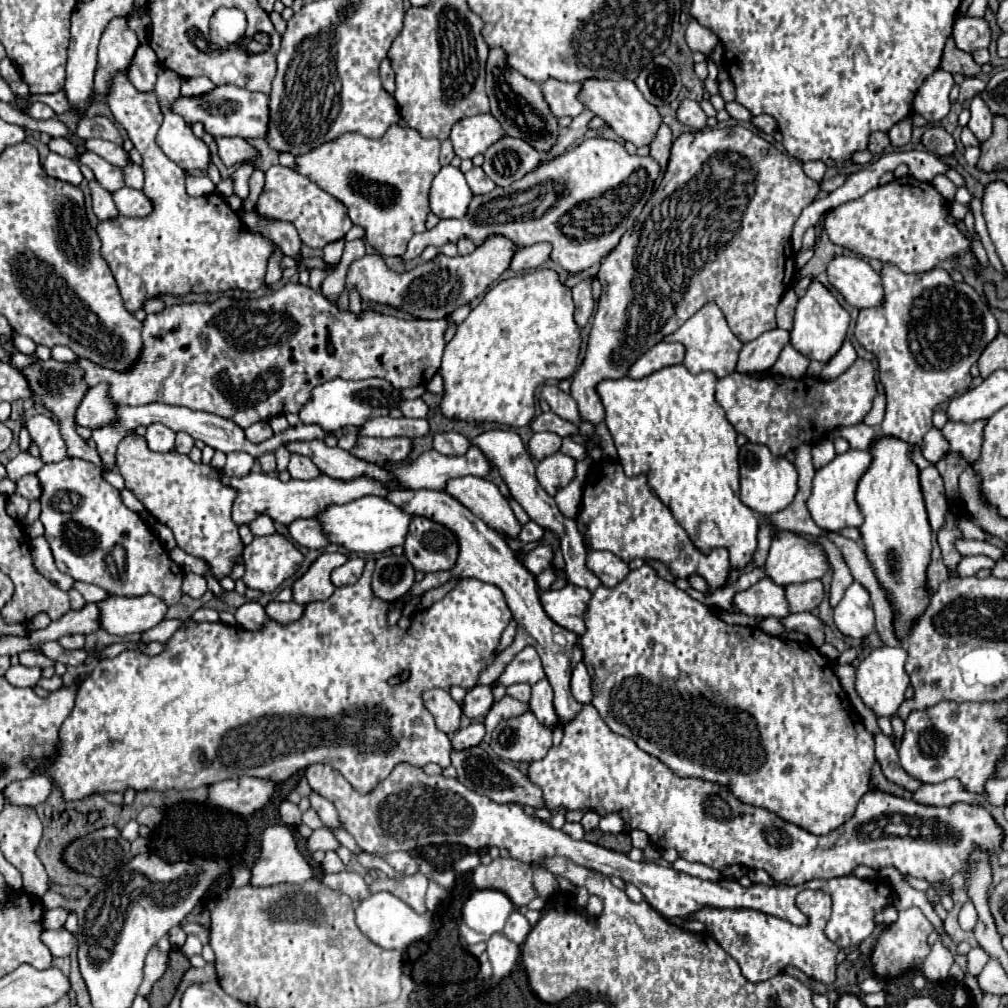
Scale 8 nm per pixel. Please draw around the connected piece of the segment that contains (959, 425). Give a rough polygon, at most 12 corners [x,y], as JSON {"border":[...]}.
{"border":[[987,420],[947,422],[949,452],[967,464],[979,460]]}

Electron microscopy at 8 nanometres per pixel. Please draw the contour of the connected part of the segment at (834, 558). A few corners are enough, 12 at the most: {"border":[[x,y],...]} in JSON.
{"border":[[827,536],[819,544],[833,564],[831,606],[837,606],[843,592],[853,582],[841,550]]}

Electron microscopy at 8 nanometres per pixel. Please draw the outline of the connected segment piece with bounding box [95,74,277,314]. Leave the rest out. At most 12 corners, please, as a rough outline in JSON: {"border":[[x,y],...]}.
{"border":[[155,92],[107,104],[143,156],[145,218],[95,228],[133,314],[161,294],[263,286],[277,246],[193,198],[155,142]]}

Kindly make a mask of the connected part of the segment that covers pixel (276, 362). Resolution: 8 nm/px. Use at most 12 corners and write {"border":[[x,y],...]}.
{"border":[[309,286],[179,304],[117,404],[247,428],[337,376],[427,384],[447,320],[355,318]]}

